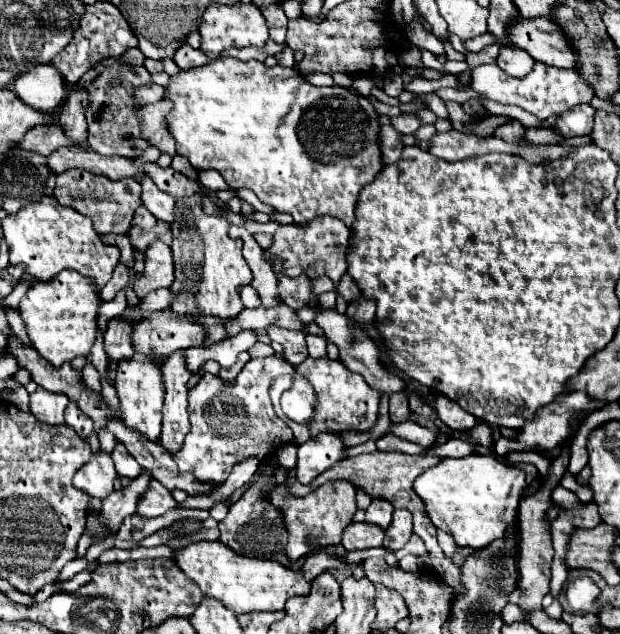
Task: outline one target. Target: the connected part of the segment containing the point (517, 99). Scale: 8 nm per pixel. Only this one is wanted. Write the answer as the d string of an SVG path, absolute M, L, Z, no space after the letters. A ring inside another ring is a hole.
M536 62L532 72L524 78L512 78L506 76L496 64L488 66L478 66L472 68L471 88L474 88L482 98L486 98L486 92L490 92L490 100L496 100L500 104L516 104L536 118L550 118L550 116L560 116L562 112L574 108L576 104L586 104L592 100L594 92L592 86L580 76L580 72L574 70L562 70L556 66L546 66L542 62Z

